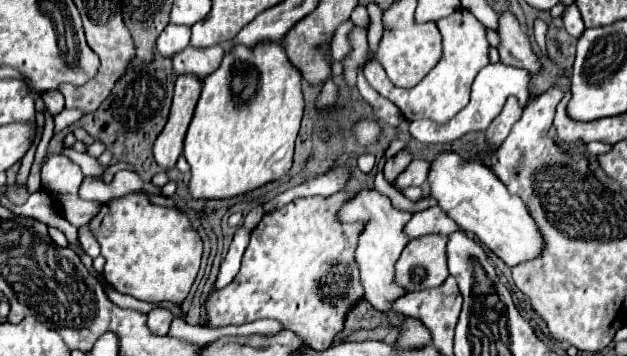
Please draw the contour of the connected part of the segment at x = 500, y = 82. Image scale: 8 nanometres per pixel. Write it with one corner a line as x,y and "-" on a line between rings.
502,62
488,64
474,78
470,104
454,120
450,120
444,126
434,126
432,122
426,122
426,120
410,122
410,134
420,142
454,142
454,140
462,138
468,132
482,132
500,114
500,110
502,110
508,96
518,96
520,100
528,100
528,82
530,82
528,70
506,66

